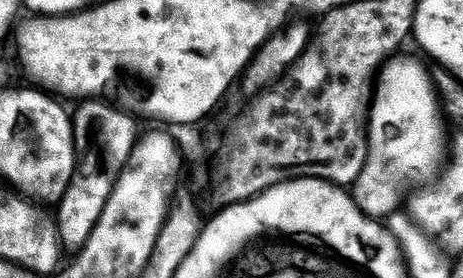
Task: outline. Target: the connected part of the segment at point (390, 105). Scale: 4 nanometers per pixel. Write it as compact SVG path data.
M396 56L391 59L379 71L378 81L374 86L374 97L370 103L370 122L376 126L380 126L380 143L375 143L374 150L380 154L384 154L381 158L373 157L369 161L367 167L358 176L358 180L354 183L354 197L357 206L365 211L369 218L384 220L384 217L395 208L401 205L402 196L399 185L395 182L397 176L391 176L386 172L387 162L393 165L403 166L419 163L434 151L434 143L437 142L436 122L442 117L441 103L438 101L438 93L433 85L432 76L429 67L424 67L422 63L415 62L412 58L400 58Z

